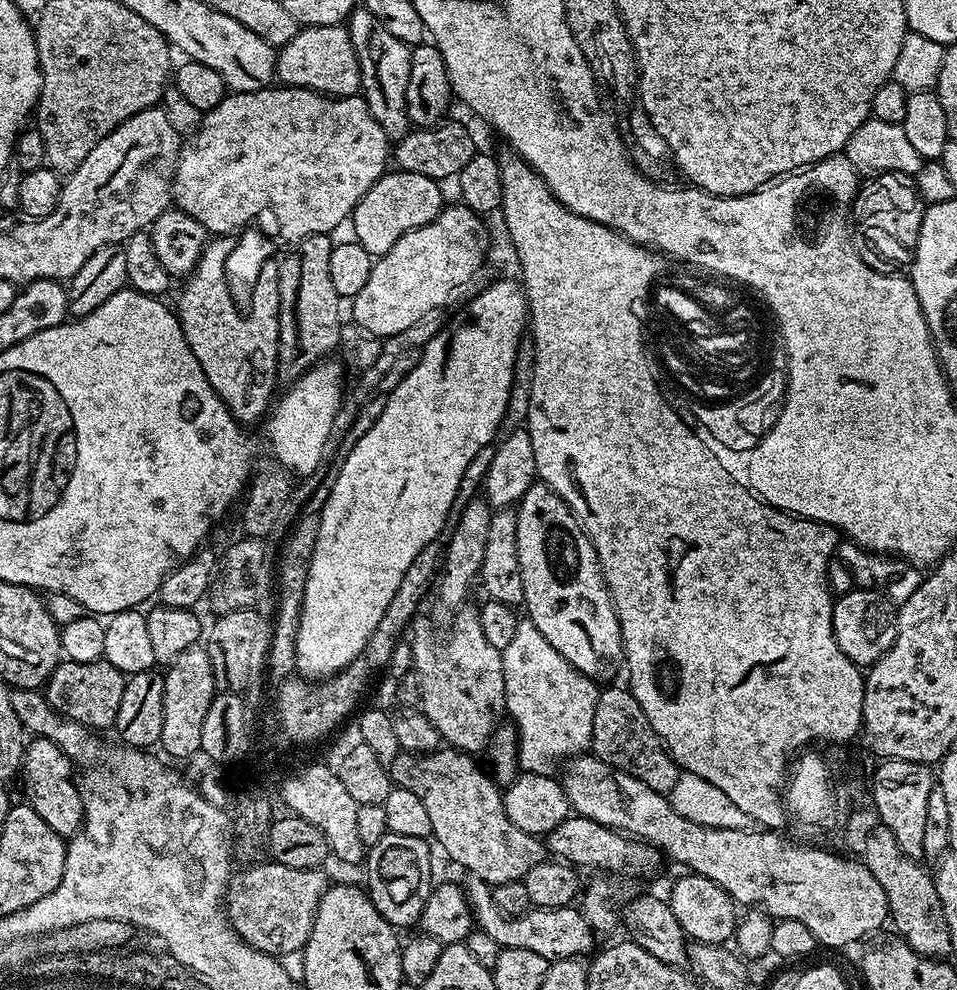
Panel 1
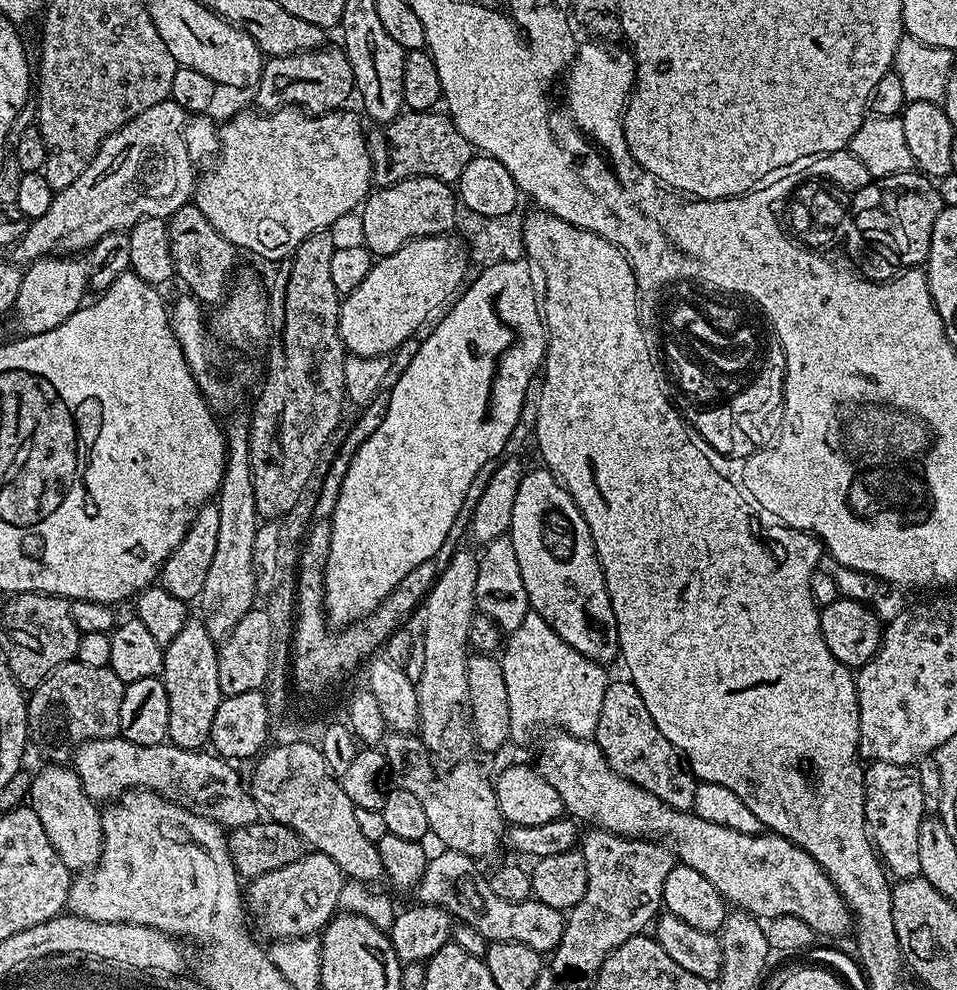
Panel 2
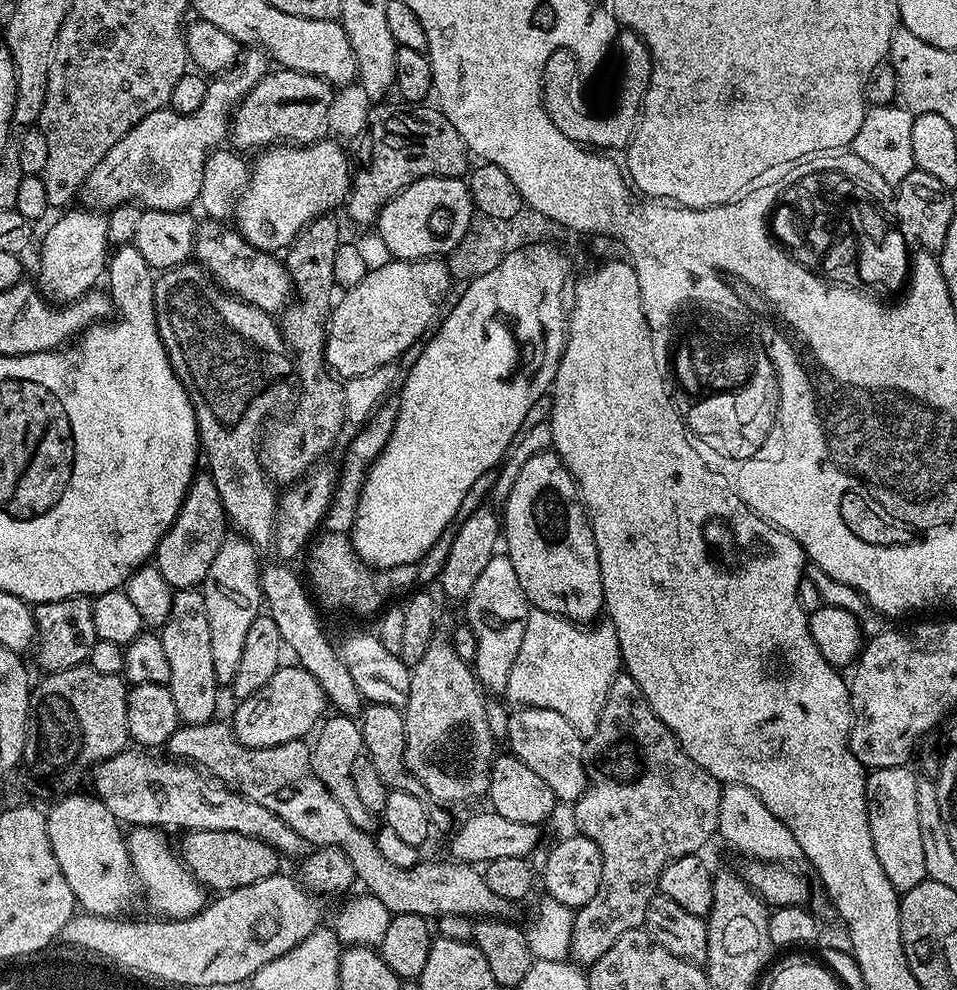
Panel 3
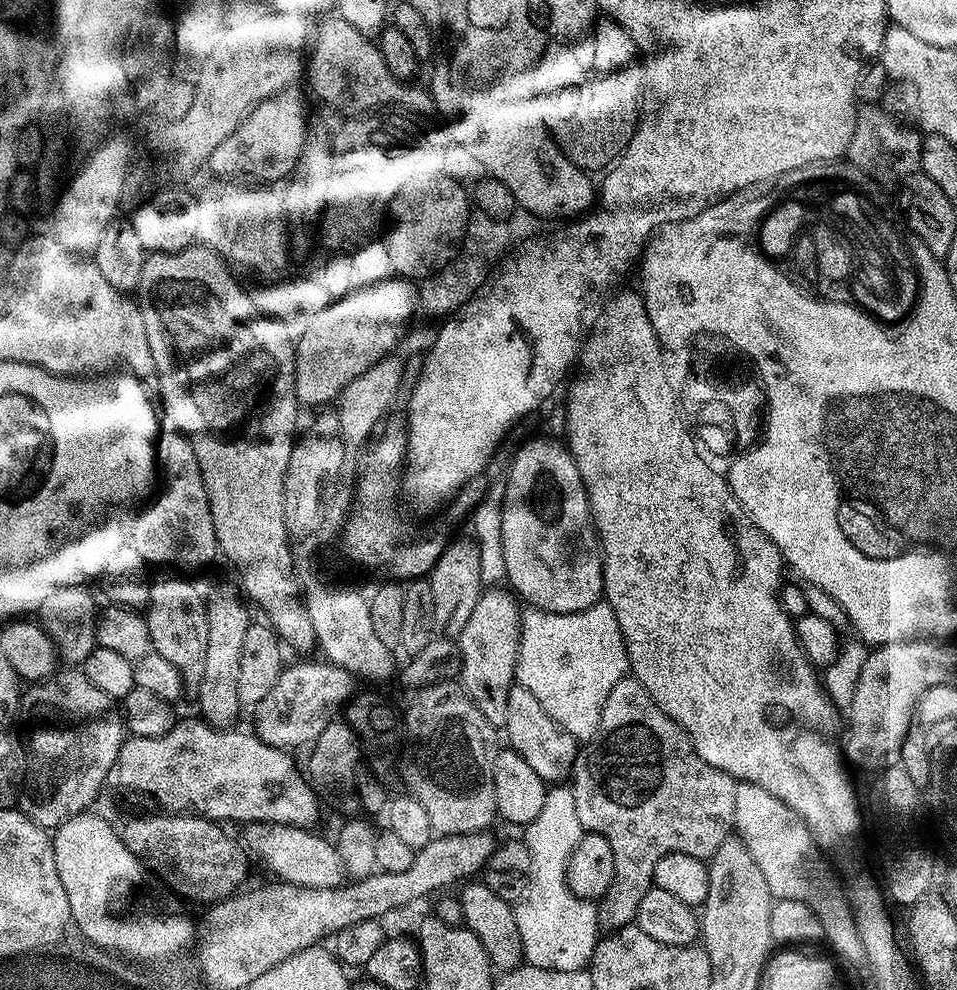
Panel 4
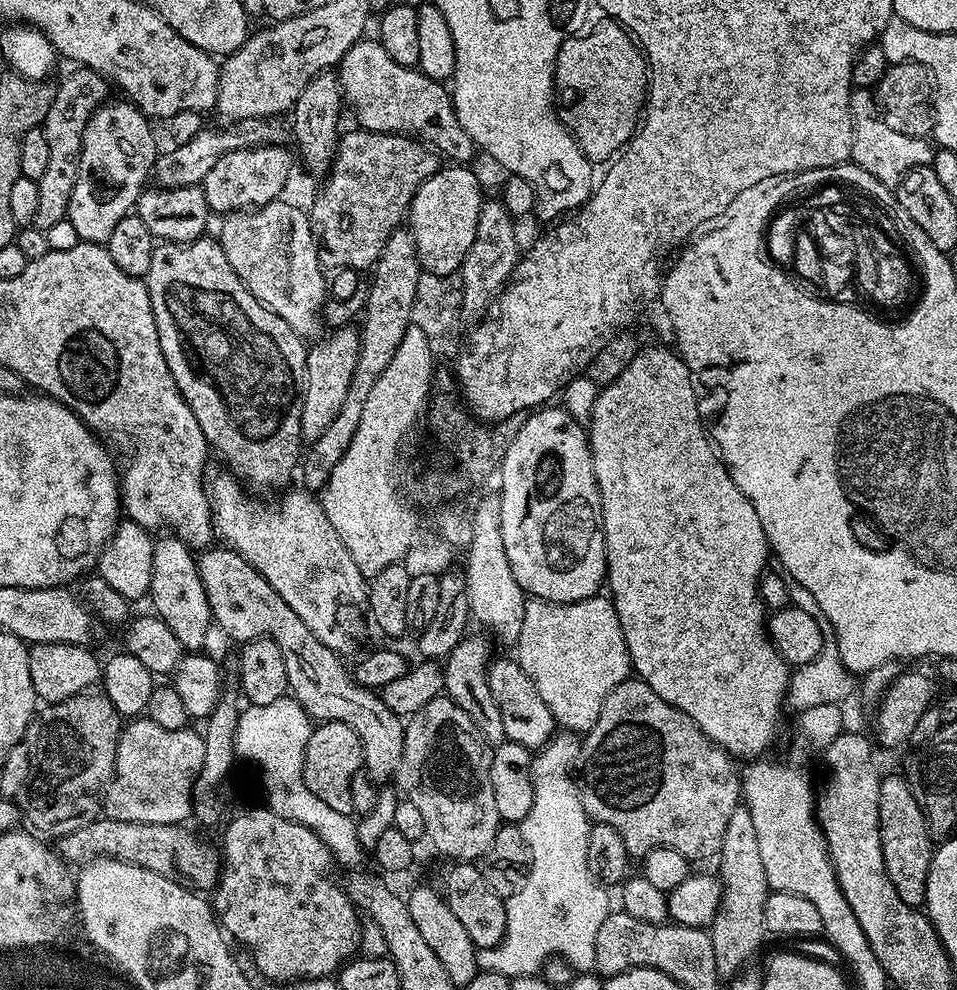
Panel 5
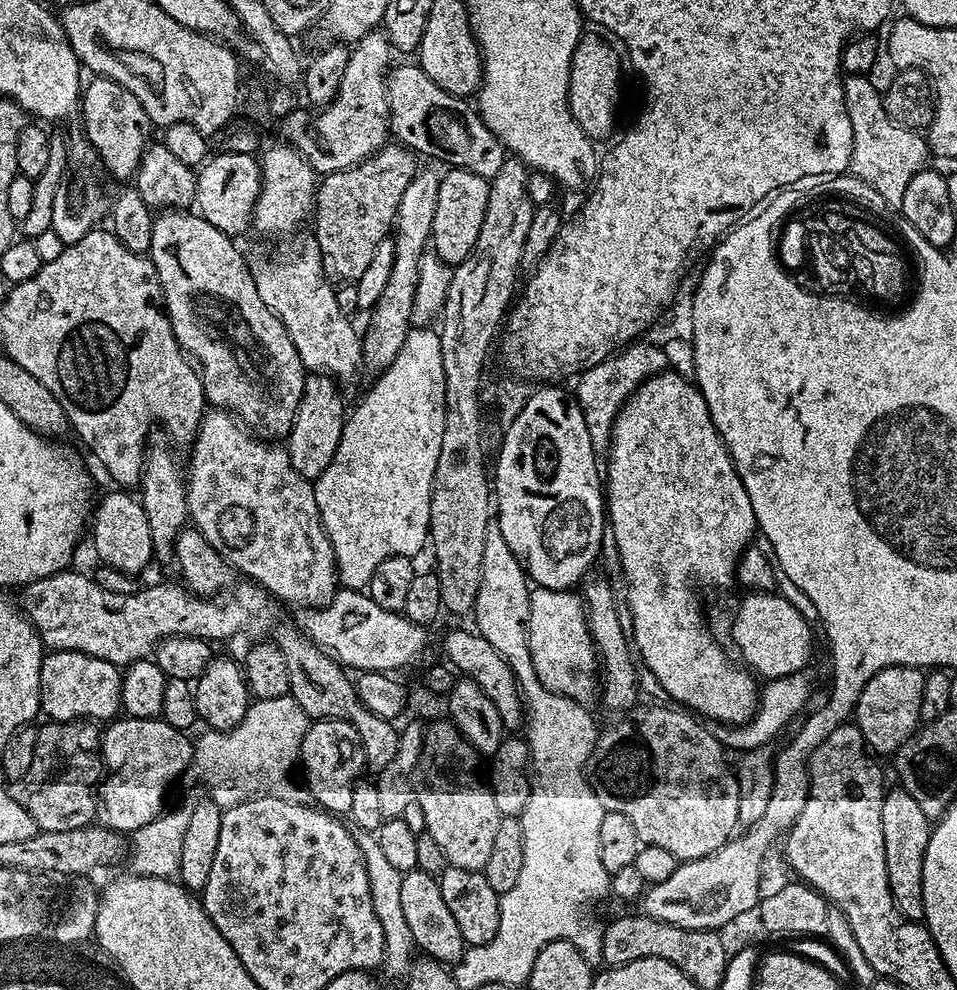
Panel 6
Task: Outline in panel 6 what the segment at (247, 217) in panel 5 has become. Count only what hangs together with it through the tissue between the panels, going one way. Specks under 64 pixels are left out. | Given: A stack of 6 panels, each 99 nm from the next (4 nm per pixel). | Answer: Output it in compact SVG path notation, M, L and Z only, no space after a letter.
M308 242L304 248L304 260L296 256L293 260L275 264L272 260L253 259L250 267L258 290L258 298L262 298L262 302L266 302L266 306L282 322L282 326L286 326L290 342L294 342L294 350L298 350L298 358L302 358L305 369L312 374L330 376L337 382L354 379L356 371L361 371L362 368L360 345L362 336L358 328L356 332L355 326L352 325L353 321L338 310L336 288L324 272L318 246L314 242Z

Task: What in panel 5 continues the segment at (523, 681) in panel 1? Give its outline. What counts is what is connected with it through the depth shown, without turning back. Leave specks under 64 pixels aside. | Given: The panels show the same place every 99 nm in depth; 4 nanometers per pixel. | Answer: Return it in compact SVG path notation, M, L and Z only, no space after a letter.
M604 594L569 604L525 599L522 634L518 634L514 645L514 659L534 682L542 702L550 706L557 725L574 734L591 730L602 714L606 694L629 679L632 672L618 614Z

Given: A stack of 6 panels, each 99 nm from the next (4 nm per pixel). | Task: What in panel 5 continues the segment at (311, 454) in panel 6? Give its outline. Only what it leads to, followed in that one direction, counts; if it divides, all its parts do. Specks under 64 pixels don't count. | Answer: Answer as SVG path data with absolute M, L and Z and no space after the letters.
M355 327L337 328L331 333L329 340L320 338L308 348L306 370L304 371L304 394L302 396L302 418L300 434L305 441L317 440L334 422L338 410L342 410L342 402L346 402L346 394L350 390L350 378L354 374L354 362L358 362L360 334Z

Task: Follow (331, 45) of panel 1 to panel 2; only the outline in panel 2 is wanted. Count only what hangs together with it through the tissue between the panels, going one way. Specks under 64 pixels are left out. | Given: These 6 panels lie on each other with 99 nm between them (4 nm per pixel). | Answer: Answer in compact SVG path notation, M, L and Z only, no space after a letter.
M321 46L312 52L295 52L289 56L273 56L265 59L264 69L257 82L257 109L277 112L280 108L299 108L308 114L334 112L345 107L348 99L353 99L356 83L354 70L348 55L339 47Z

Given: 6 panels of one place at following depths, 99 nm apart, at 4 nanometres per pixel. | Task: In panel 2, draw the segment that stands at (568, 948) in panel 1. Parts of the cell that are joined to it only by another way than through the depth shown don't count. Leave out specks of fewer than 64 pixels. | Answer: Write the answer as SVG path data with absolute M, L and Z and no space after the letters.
M440 850L428 861L419 884L414 889L415 899L421 904L433 904L445 908L457 921L474 926L487 942L518 942L530 946L530 950L550 954L558 946L564 929L565 917L561 909L546 906L535 898L522 902L510 902L498 898L490 890L487 879L478 869L477 861L461 852Z

